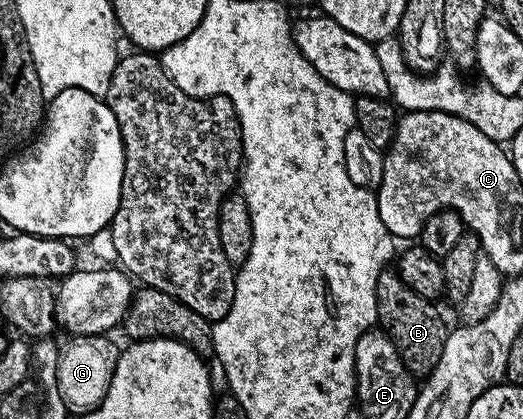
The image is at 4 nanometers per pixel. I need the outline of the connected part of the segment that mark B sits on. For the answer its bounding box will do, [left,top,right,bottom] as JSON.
[376,271,450,379]

